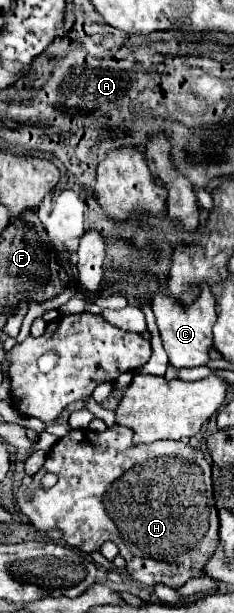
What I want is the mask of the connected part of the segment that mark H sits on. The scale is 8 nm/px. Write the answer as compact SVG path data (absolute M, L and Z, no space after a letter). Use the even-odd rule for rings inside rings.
M120 425L108 427L104 433L90 429L70 431L48 451L46 463L32 479L28 489L18 489L16 505L38 531L58 529L68 547L78 547L84 553L98 551L108 539L114 541L126 559L128 573L144 585L154 587L164 583L168 587L180 587L188 579L200 577L202 567L218 545L218 511L214 507L210 463L202 451L192 449L188 443L154 441L150 445L134 445L132 431ZM44 473L58 477L52 489L40 489ZM24 495L32 495L32 501L26 501Z

